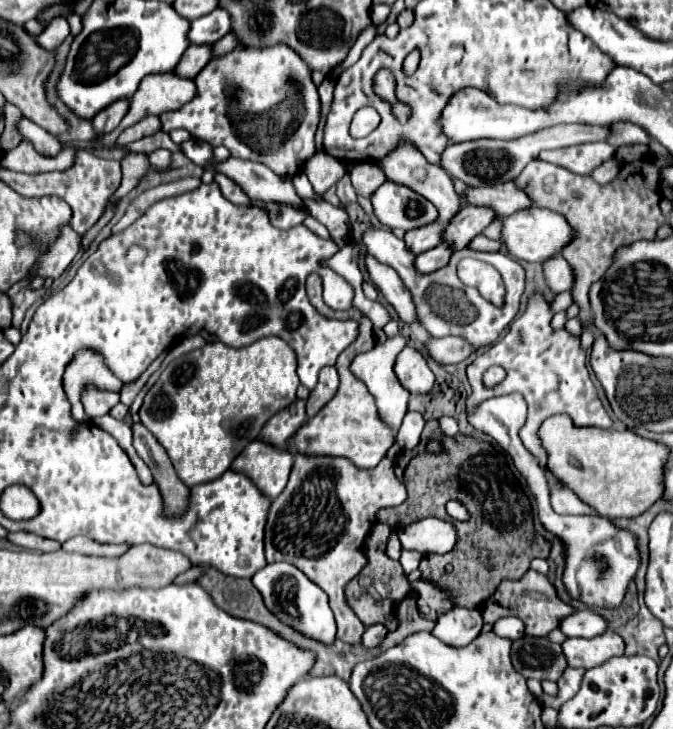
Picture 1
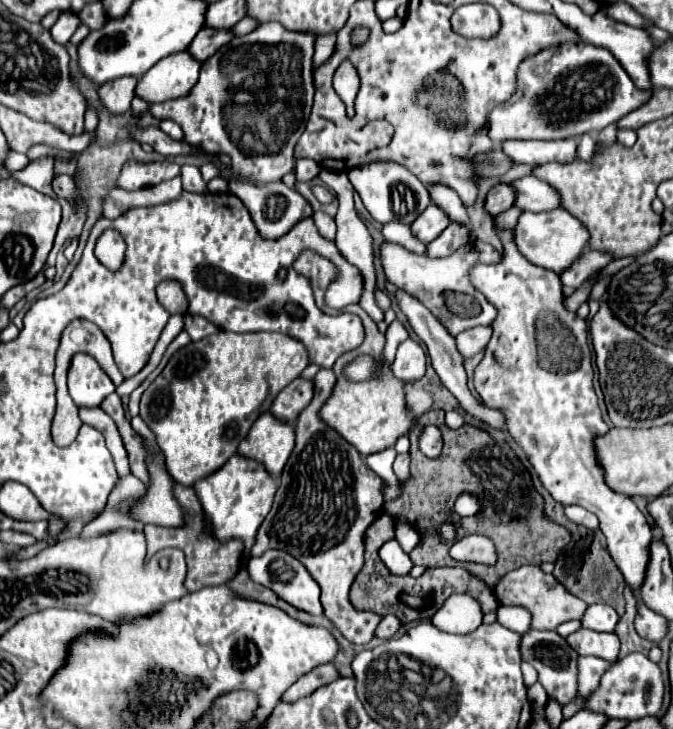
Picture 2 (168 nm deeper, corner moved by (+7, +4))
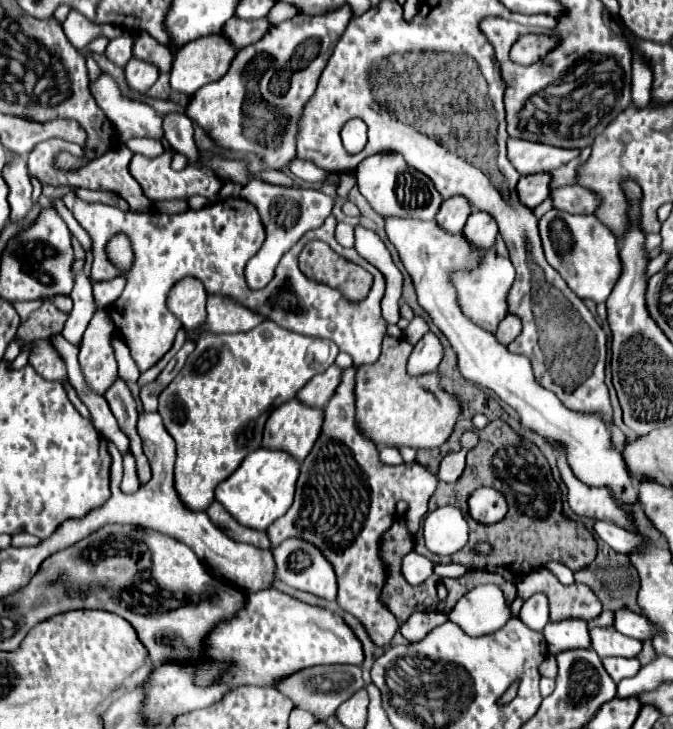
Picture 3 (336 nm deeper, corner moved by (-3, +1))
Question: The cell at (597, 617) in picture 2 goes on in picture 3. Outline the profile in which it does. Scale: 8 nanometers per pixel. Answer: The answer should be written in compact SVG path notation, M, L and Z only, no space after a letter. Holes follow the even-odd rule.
M619 609L615 611L615 621L613 621L613 627L627 635L627 637L633 637L633 639L651 639L657 629L643 617L643 615L637 615L629 609Z

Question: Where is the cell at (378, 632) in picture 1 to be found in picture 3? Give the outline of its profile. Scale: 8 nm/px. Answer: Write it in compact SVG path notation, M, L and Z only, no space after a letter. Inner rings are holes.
M431 611L431 613L413 613L401 627L401 635L409 641L409 643L415 643L415 641L421 641L431 629L443 625L447 621L447 615L445 613L439 613L439 611Z

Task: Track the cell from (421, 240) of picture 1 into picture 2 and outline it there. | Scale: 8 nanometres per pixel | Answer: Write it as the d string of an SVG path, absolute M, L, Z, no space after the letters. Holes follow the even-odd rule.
M431 204L413 224L411 224L411 230L413 230L413 234L421 240L421 242L425 242L425 244L429 244L429 242L433 242L447 226L449 226L449 216L439 208L439 206L435 206L435 204Z

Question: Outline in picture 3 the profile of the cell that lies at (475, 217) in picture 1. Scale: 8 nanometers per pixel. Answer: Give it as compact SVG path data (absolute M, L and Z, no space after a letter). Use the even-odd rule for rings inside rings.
M535 173L521 177L517 183L517 195L519 201L529 209L543 203L549 197L549 173Z

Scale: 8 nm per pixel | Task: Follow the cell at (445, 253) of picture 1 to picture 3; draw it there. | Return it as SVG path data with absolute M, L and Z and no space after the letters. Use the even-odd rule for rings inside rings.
M475 211L475 213L469 215L465 229L463 229L463 237L467 239L467 243L471 247L477 247L477 249L493 247L495 235L497 235L497 225L487 213Z

